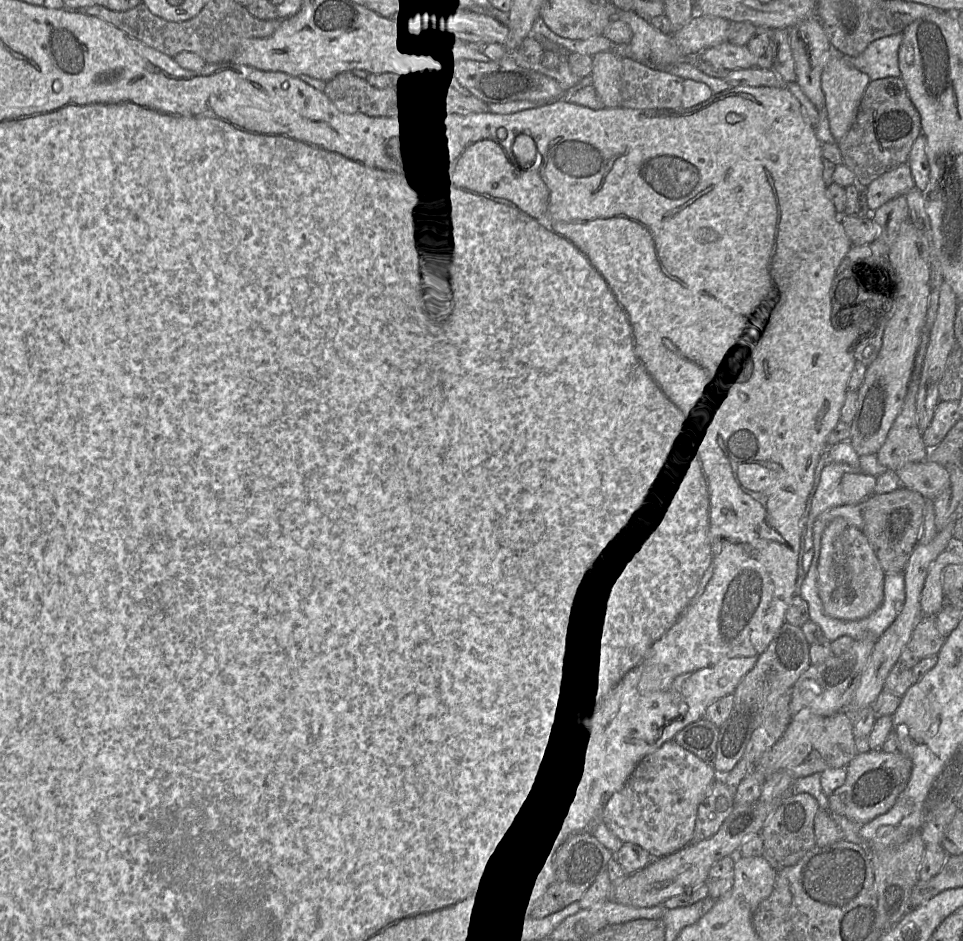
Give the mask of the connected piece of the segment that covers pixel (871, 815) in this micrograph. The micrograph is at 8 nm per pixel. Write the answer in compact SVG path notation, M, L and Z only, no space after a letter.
M874 749L858 753L846 766L846 779L842 786L829 796L831 814L845 816L859 824L865 824L887 812L905 789L912 771L912 761L900 752L887 753Z

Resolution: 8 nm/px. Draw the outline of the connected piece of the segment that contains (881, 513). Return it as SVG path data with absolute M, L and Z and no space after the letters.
M906 487L889 493L872 493L862 503L862 533L868 539L885 574L903 573L917 544L924 517L925 498Z

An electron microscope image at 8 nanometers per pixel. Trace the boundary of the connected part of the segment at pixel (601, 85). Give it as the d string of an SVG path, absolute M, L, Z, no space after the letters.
M612 51L596 53L592 56L590 76L592 85L603 107L620 106L620 81L622 73L621 57Z

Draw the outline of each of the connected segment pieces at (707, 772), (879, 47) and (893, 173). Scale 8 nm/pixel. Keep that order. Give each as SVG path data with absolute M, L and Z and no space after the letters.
M674 740L664 743L647 755L622 790L605 804L602 823L623 843L634 843L647 850L652 858L675 853L691 842L698 807L715 781L712 764L698 758Z
M902 33L883 37L870 43L868 47L855 57L847 57L842 54L841 57L851 66L868 75L870 80L878 80L888 77L901 77L898 64L898 50L903 39Z
M908 163L901 164L882 174L866 187L868 209L875 212L890 200L906 195L912 189L915 189L915 183L911 169Z

